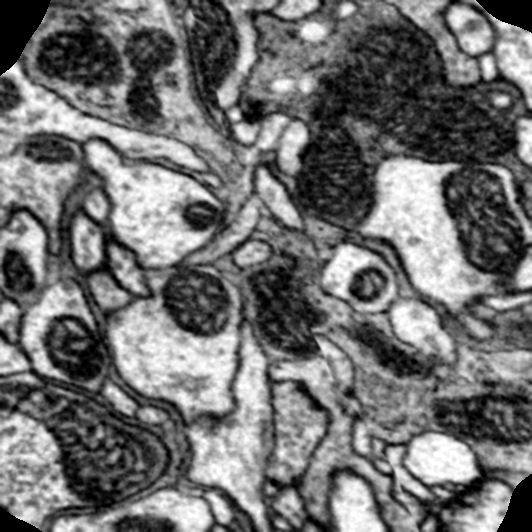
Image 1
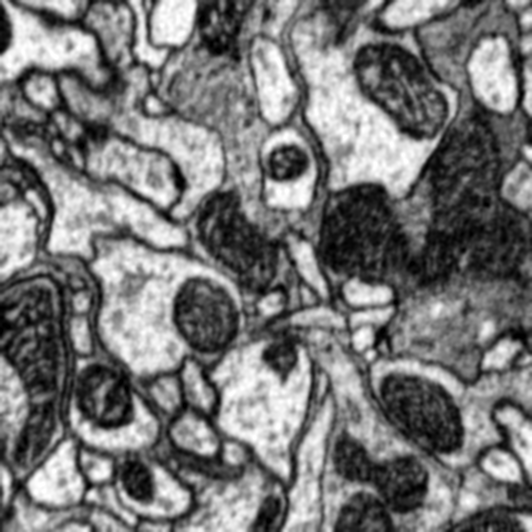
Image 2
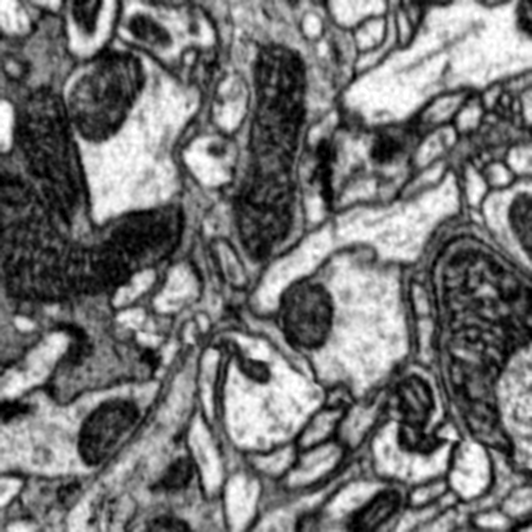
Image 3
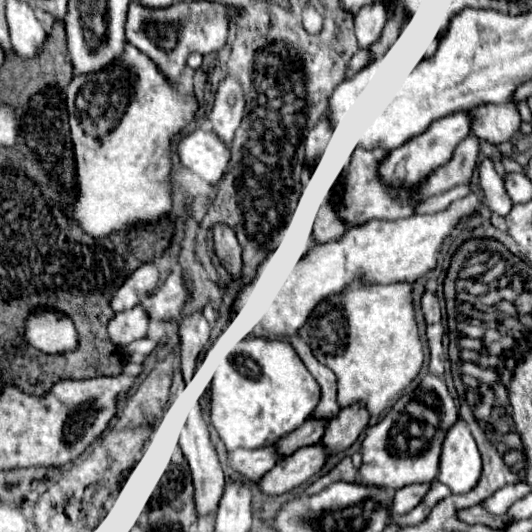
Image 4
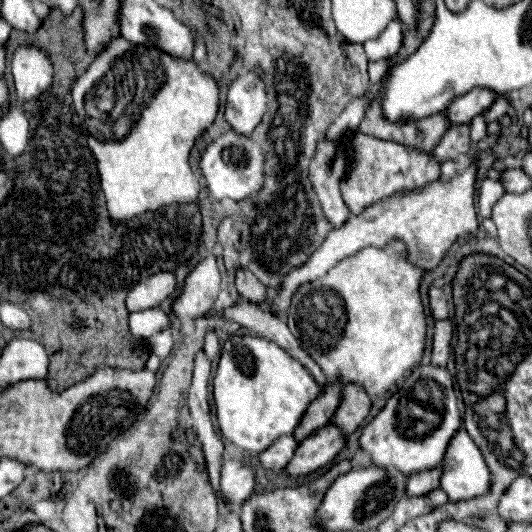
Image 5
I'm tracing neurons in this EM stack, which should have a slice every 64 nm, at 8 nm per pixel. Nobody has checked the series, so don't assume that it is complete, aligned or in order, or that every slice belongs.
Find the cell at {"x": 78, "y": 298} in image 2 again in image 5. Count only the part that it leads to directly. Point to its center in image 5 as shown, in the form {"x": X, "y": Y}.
{"x": 440, "y": 304}

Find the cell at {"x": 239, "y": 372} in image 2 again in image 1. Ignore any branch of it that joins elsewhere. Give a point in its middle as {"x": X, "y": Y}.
{"x": 161, "y": 215}

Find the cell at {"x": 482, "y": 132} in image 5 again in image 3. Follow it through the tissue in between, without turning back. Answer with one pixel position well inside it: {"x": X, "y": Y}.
{"x": 467, "y": 120}

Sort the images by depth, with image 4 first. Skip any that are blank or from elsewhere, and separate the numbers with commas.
4, 3, 5, 1, 2

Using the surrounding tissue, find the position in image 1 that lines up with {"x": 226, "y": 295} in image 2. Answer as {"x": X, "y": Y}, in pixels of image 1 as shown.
{"x": 226, "y": 297}

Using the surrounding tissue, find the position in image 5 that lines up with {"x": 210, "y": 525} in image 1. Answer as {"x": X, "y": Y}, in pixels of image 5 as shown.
{"x": 512, "y": 198}

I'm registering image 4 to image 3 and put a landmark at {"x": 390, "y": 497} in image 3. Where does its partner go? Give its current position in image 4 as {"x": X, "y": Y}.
{"x": 382, "y": 494}

